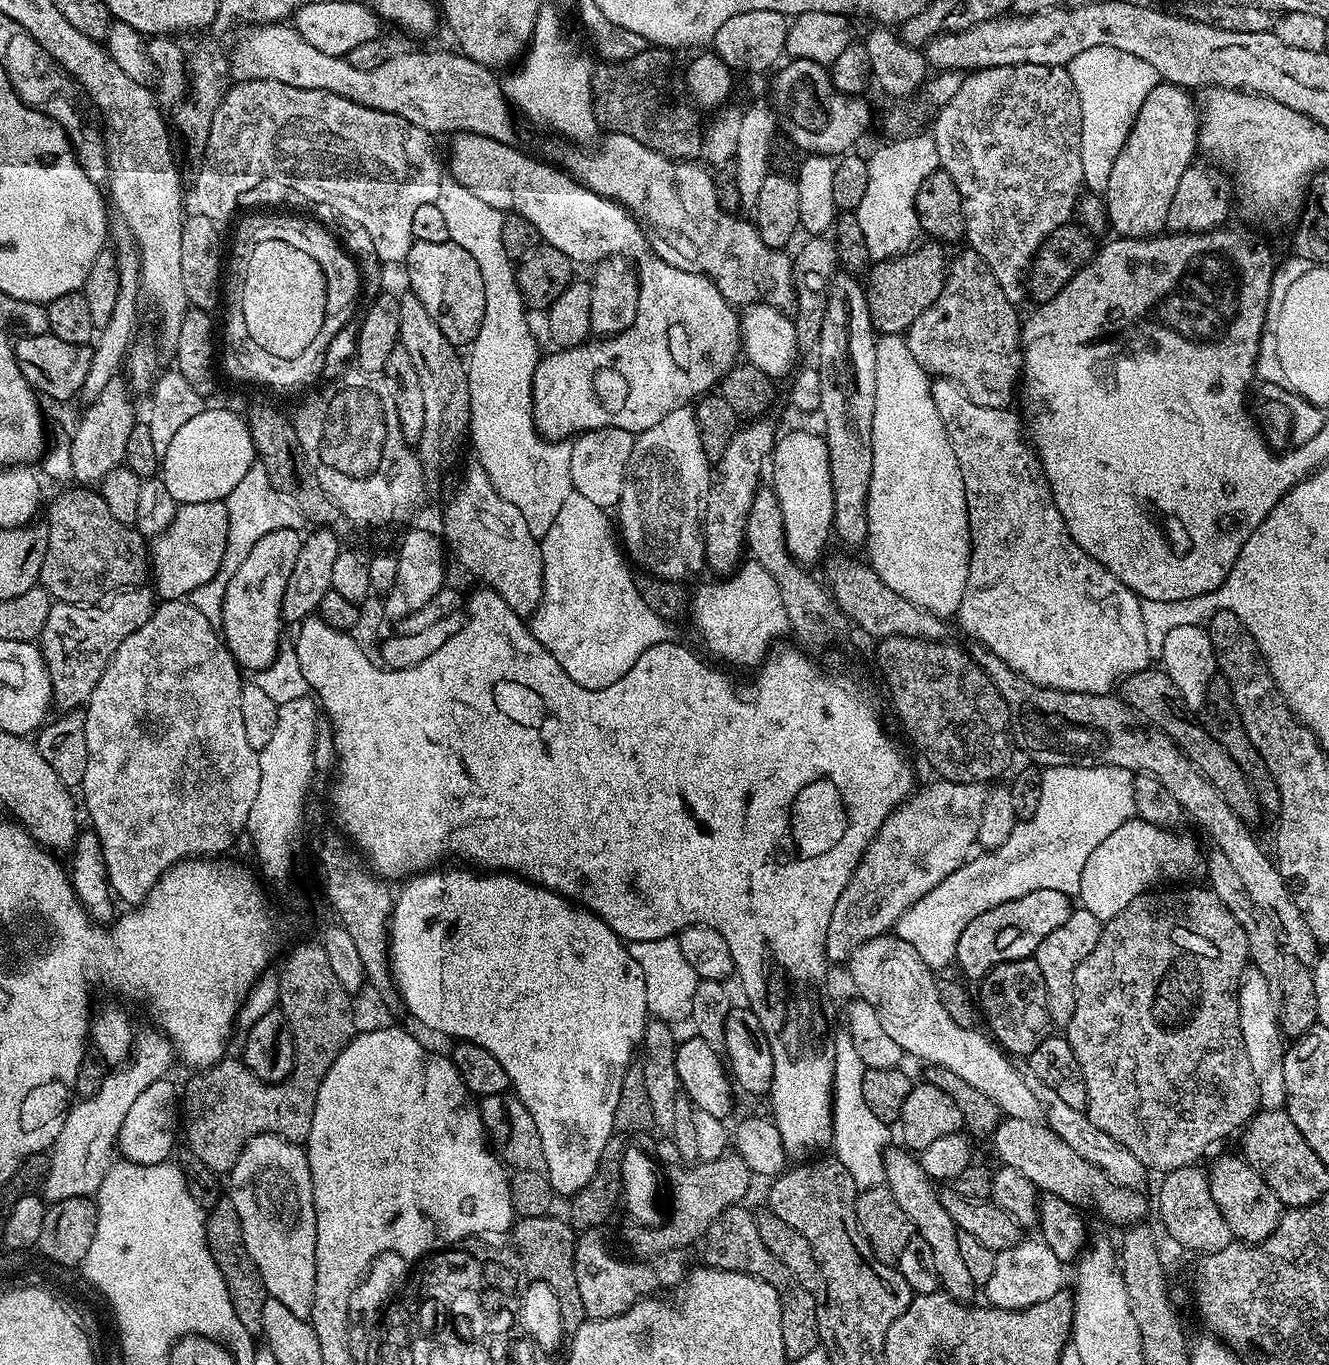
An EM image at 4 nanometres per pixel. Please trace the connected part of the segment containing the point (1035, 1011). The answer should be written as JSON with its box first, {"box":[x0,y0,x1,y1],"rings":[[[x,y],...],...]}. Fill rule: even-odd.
{"box":[978,959,1053,1058],"rings":[[[1035,959],[1011,960],[996,965],[979,981],[978,988],[978,1008],[983,1019],[984,1016],[987,1019],[987,1031],[1005,1053],[1028,1058],[1053,1031],[1046,1002],[1046,981],[1042,979],[1042,970],[1038,970]]]}

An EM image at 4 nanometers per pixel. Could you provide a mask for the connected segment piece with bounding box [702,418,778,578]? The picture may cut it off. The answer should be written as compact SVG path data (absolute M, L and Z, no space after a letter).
M752 418L745 426L737 427L736 432L730 438L730 446L722 453L722 458L715 461L710 472L708 492L702 498L702 539L704 541L704 559L707 567L717 572L717 577L728 578L735 573L742 563L742 557L746 552L746 539L744 531L750 514L750 506L754 502L756 489L761 487L760 471L765 471L766 461L771 457L772 450L776 446L778 431L768 418Z

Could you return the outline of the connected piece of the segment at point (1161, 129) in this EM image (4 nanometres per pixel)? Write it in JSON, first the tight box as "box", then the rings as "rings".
{"box":[1102,84,1200,240],"rings":[[[1156,84],[1150,94],[1146,94],[1146,102],[1142,102],[1142,110],[1138,110],[1138,118],[1126,138],[1126,146],[1118,150],[1118,158],[1114,158],[1114,167],[1110,169],[1110,182],[1106,182],[1106,190],[1102,193],[1107,223],[1117,237],[1130,240],[1141,240],[1147,236],[1159,236],[1166,228],[1166,210],[1170,210],[1170,202],[1174,199],[1174,189],[1182,174],[1194,163],[1198,152],[1198,133],[1200,130],[1200,112],[1198,104],[1192,101],[1193,93],[1177,84]]]}

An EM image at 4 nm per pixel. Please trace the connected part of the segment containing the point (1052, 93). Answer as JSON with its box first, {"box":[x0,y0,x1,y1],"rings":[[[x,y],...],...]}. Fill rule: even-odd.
{"box":[930,64,1084,305],"rings":[[[1019,64],[1018,66],[994,66],[993,68],[973,70],[961,79],[958,94],[954,94],[954,98],[950,98],[950,102],[946,102],[935,113],[930,124],[930,135],[940,159],[939,167],[946,174],[950,174],[958,194],[962,198],[964,240],[967,247],[971,251],[977,252],[982,258],[982,262],[986,262],[986,266],[990,266],[994,278],[998,278],[998,286],[1002,286],[1002,294],[1006,294],[1006,298],[1010,298],[1012,304],[1023,305],[1023,300],[1026,300],[1026,277],[1028,268],[1032,264],[1032,257],[1042,246],[1042,242],[1046,242],[1046,238],[1050,238],[1050,234],[1054,234],[1054,230],[1058,230],[1058,226],[1067,224],[1073,219],[1084,188],[1082,106],[1078,106],[1078,90],[1074,90],[1074,82],[1070,78],[1067,67]]]}

